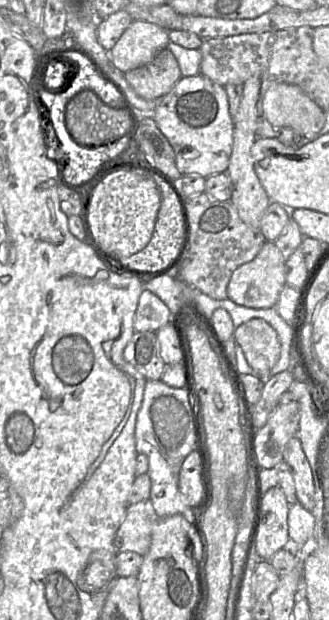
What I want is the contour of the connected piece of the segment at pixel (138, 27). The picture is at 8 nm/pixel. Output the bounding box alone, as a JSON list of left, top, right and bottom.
[109,20,169,73]

